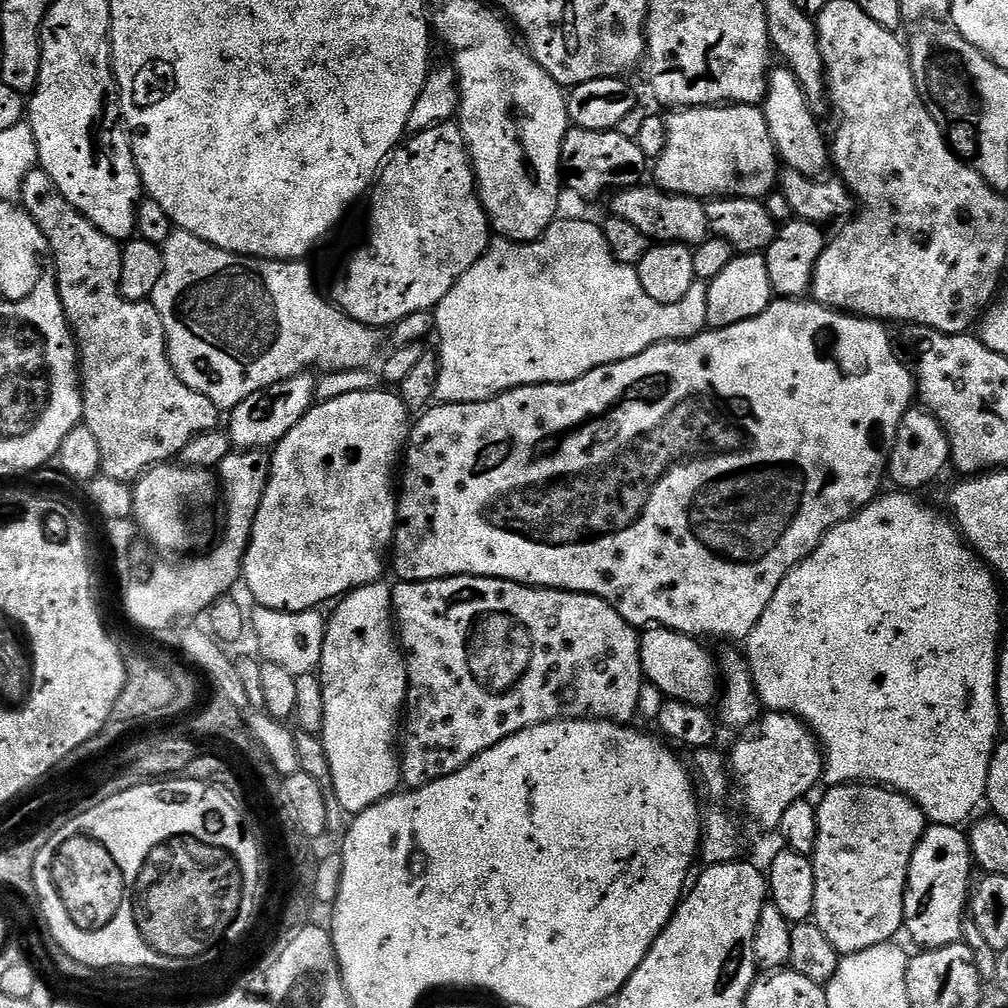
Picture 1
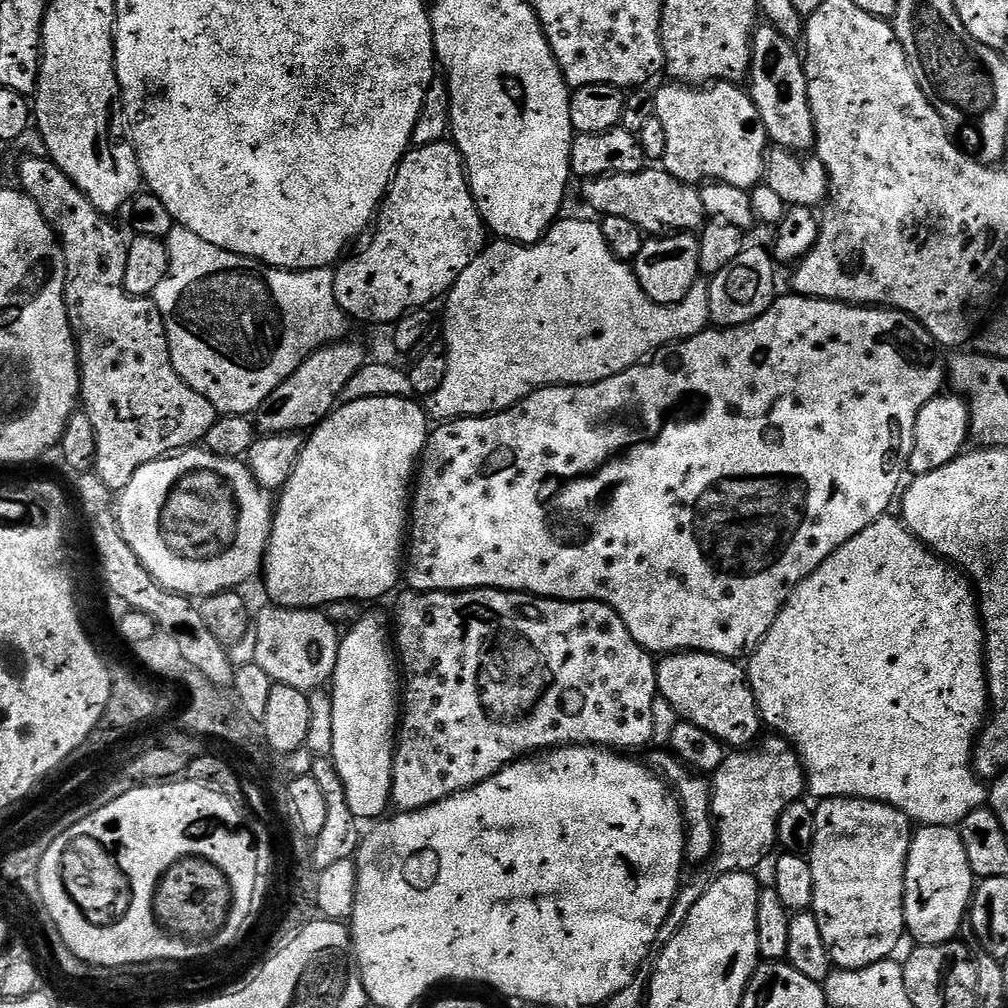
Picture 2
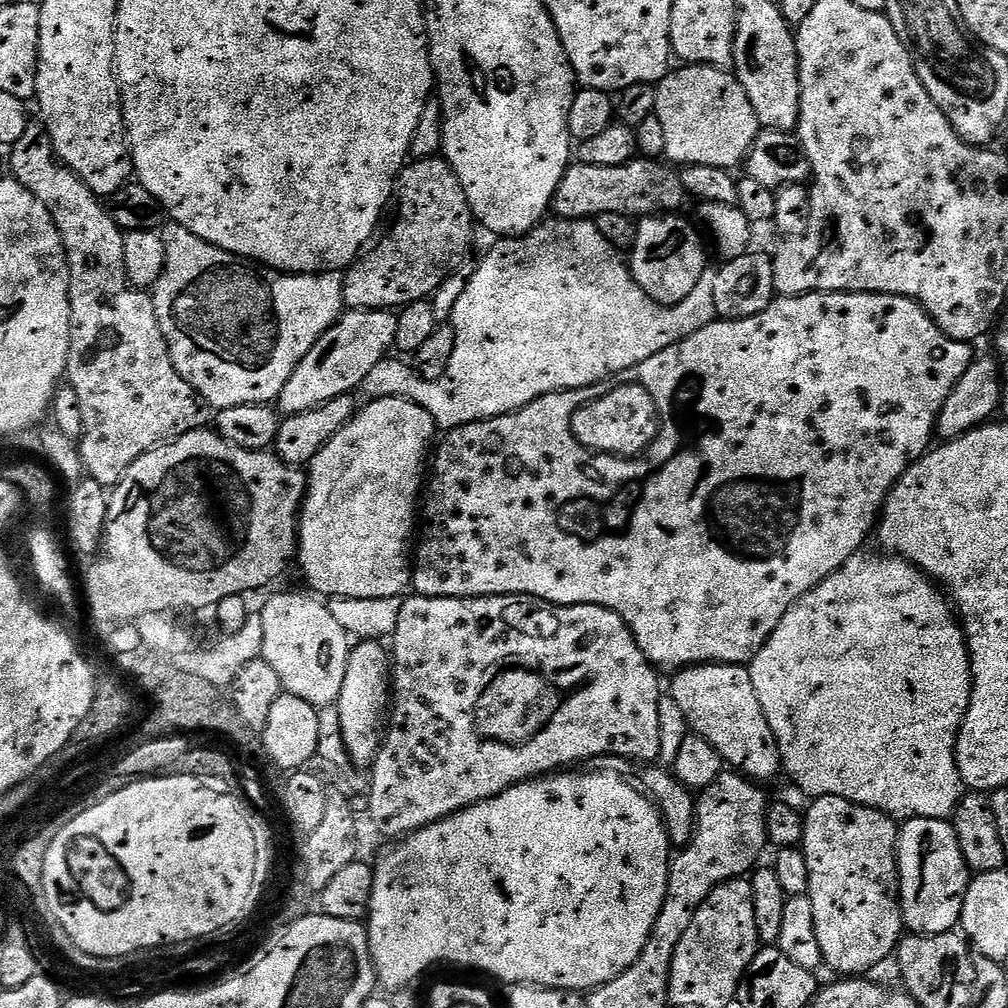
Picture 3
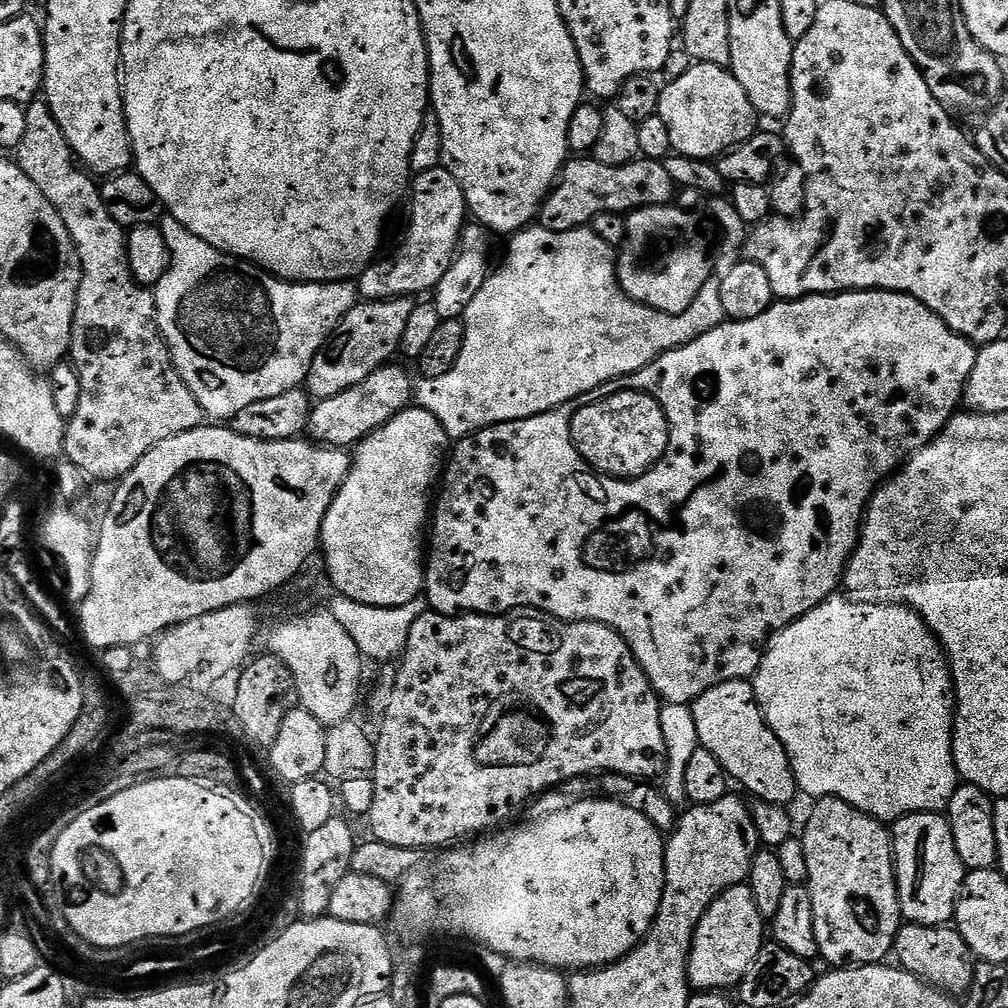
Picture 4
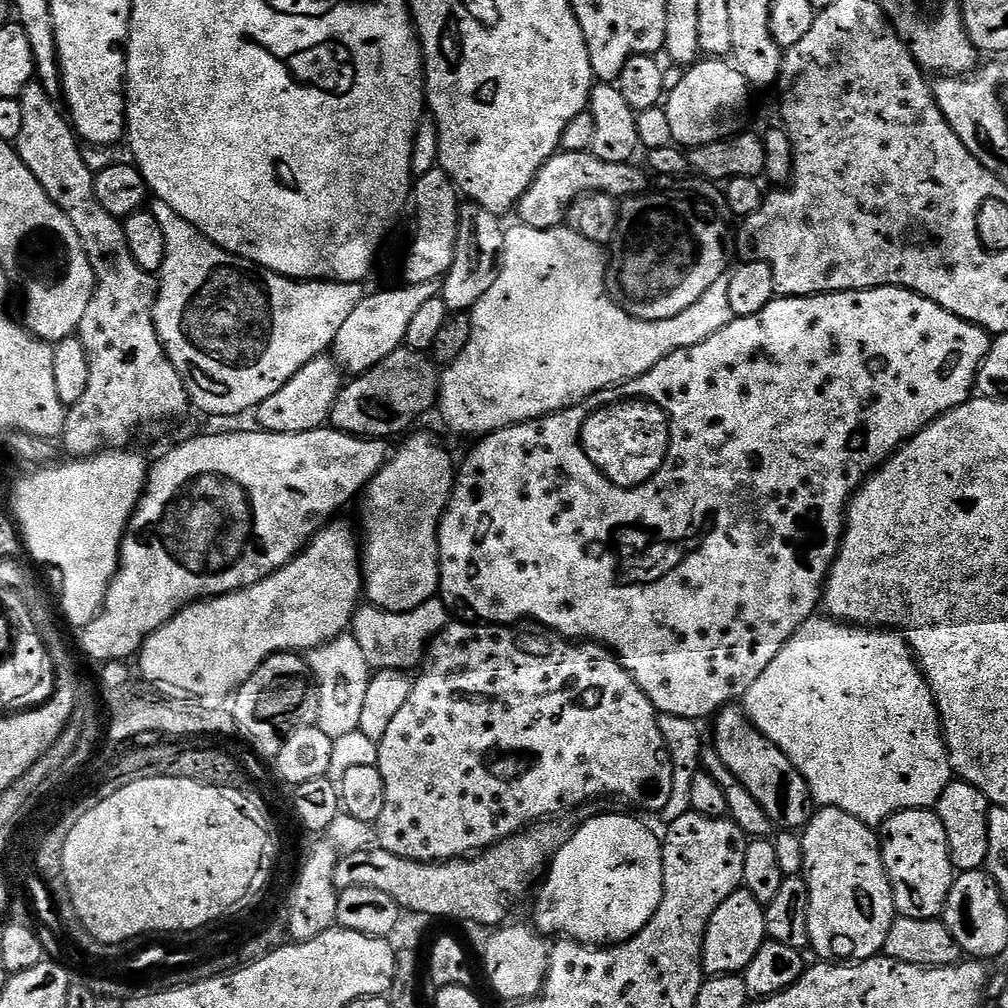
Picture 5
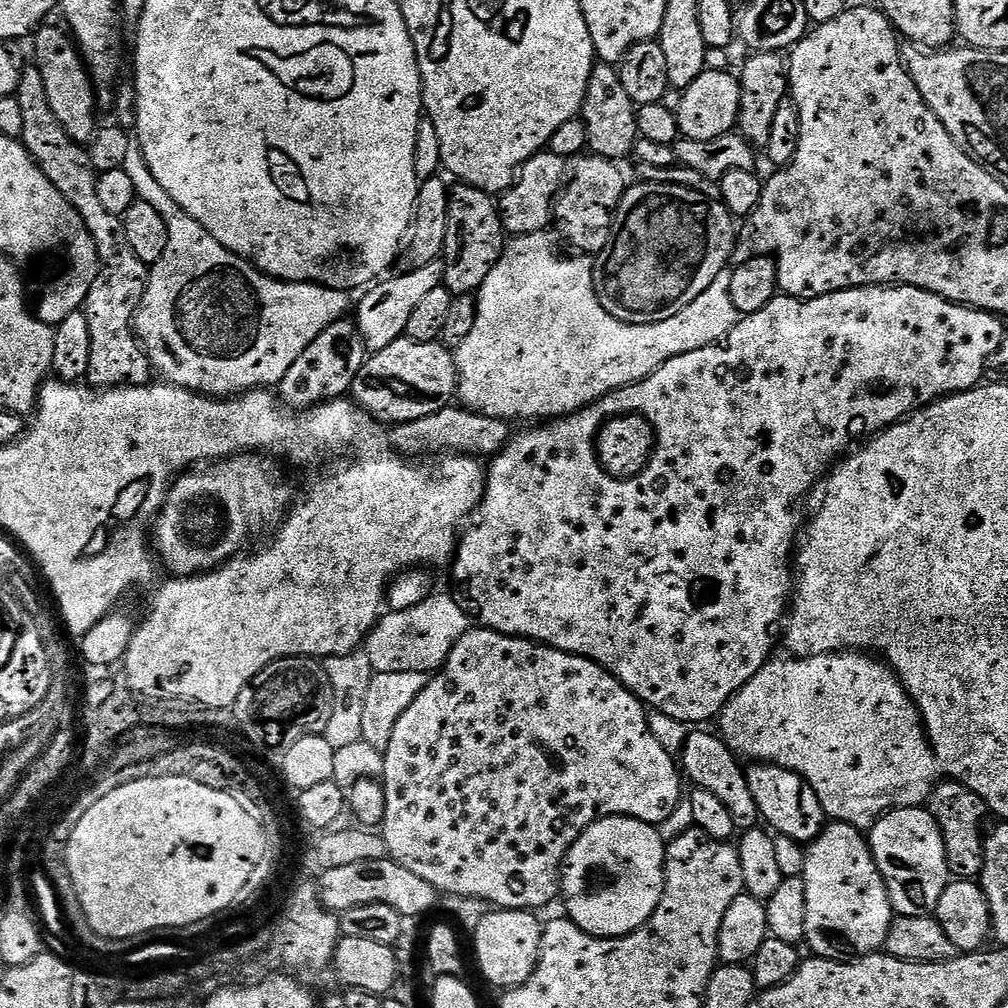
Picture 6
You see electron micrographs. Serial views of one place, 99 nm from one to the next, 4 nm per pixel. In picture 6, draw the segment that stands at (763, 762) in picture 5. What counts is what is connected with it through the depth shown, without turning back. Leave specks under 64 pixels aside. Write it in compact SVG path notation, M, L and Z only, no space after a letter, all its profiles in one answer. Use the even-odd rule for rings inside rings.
M763 762L753 763L751 767L747 769L750 794L754 794L754 802L758 802L763 823L773 833L794 838L805 846L817 840L826 827L826 817L822 810L822 802L818 802L818 794L814 794L812 787L789 768Z

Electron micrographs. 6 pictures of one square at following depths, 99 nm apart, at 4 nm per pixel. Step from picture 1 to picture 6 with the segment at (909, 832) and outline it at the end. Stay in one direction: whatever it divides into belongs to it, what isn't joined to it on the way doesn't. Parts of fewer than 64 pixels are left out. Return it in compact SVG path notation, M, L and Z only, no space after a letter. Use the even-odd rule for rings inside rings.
M832 822L825 827L817 840L813 840L806 848L806 866L804 867L804 881L806 882L806 934L807 947L812 947L813 953L820 954L827 946L828 940L824 935L833 932L841 936L854 951L859 954L876 954L883 949L888 931L894 919L892 899L888 896L888 887L878 870L876 860L872 857L872 850L865 833L861 829Z

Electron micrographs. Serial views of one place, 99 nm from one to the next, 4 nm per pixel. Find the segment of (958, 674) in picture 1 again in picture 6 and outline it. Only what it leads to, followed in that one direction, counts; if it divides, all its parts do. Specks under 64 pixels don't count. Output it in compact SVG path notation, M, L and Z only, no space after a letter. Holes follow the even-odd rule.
M845 650L822 652L818 656L787 658L788 660L769 659L764 668L758 670L758 674L754 674L754 678L750 678L750 682L746 682L746 686L742 686L742 690L724 705L718 717L718 725L720 724L721 728L719 731L733 752L741 757L749 756L749 761L752 762L776 764L780 768L789 768L791 772L798 773L812 787L814 794L818 794L818 802L822 802L822 810L829 821L849 824L861 830L871 829L885 812L891 812L893 808L921 807L931 796L942 772L940 765L936 763L936 755L932 752L928 733L924 730L924 721L920 719L920 710L908 695L900 677L888 667L887 663L871 658L876 659L860 650Z

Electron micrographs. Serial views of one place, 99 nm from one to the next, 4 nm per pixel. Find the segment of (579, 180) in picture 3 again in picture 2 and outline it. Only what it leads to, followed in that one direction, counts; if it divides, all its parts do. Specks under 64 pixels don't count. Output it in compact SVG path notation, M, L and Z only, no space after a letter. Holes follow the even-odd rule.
M648 166L643 172L634 174L602 176L585 184L588 185L584 188L584 200L592 204L601 217L626 218L653 237L678 232L696 234L706 224L699 189L682 183L660 166Z

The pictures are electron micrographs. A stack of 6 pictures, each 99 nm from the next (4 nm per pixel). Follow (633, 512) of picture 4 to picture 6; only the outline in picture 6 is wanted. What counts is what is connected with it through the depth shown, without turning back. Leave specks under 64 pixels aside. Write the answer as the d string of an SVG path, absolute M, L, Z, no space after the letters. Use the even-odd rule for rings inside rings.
M909 284L847 288L841 292L816 296L812 300L802 300L798 296L777 294L772 297L769 304L762 306L762 310L741 315L721 343L708 344L704 348L690 350L686 354L678 354L665 362L661 368L654 370L654 374L650 374L645 380L639 380L636 384L627 384L624 388L617 388L616 391L609 392L595 404L590 404L587 408L580 409L579 412L561 416L551 422L541 423L539 426L529 427L532 428L529 432L517 431L509 440L507 446L503 448L503 451L491 457L486 468L484 497L481 498L480 505L472 513L470 523L463 529L456 546L455 557L450 565L450 573L452 572L453 578L460 583L461 594L459 593L459 595L462 597L464 611L468 613L469 617L476 619L477 616L480 619L477 621L483 627L492 628L507 636L522 636L526 640L548 644L551 648L557 648L563 652L573 652L576 656L589 656L591 660L595 660L597 664L602 665L606 671L617 676L633 694L644 701L649 709L670 714L670 718L678 718L678 722L689 726L704 726L707 725L704 724L707 720L715 721L724 705L737 692L742 690L742 686L746 686L746 682L750 682L750 678L754 678L754 674L758 674L758 670L764 668L764 665L773 655L772 639L776 636L776 627L779 624L781 627L794 595L794 549L798 544L796 531L800 528L800 520L796 517L795 512L796 503L815 486L816 480L822 479L821 481L823 481L829 475L830 469L837 463L838 458L843 457L853 447L851 444L855 440L861 439L860 441L863 441L865 438L871 438L883 432L885 428L891 428L892 425L900 423L901 420L911 416L913 412L929 404L935 404L937 400L943 397L957 392L967 392L969 388L977 387L985 379L984 368L986 372L992 355L996 353L998 346L1002 346L1002 338L1006 334L1004 324L1005 321L994 312L986 312L979 308L968 308L964 304L947 300L933 292L927 292L921 288L911 288ZM632 408L648 408L648 412L656 412L656 416L660 416L660 456L656 456L656 464L652 464L652 468L648 468L648 476L644 476L644 480L636 480L636 484L616 484L616 488L572 488L572 460L576 460L576 464L580 464L580 468L584 468L584 472L602 471L601 468L596 468L596 452L593 456L572 456L572 448L576 448L576 444L588 444L588 440L592 440L592 432L596 432L596 424L600 424L600 420L604 420L604 416L612 416L612 412L632 412Z

